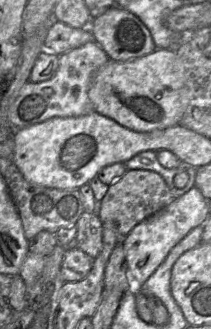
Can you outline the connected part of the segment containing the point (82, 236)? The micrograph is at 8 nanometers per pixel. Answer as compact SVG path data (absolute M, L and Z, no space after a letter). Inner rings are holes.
M99 202L93 212L84 211L76 223L74 246L95 259L102 250L103 222L99 216Z

